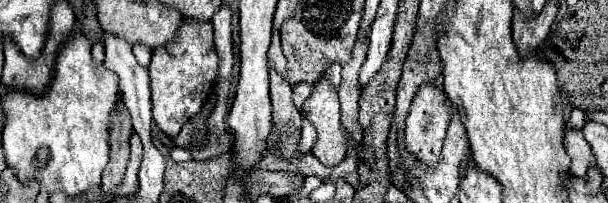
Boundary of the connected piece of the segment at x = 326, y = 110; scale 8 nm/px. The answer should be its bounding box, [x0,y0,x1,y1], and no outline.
[303,74,349,168]

